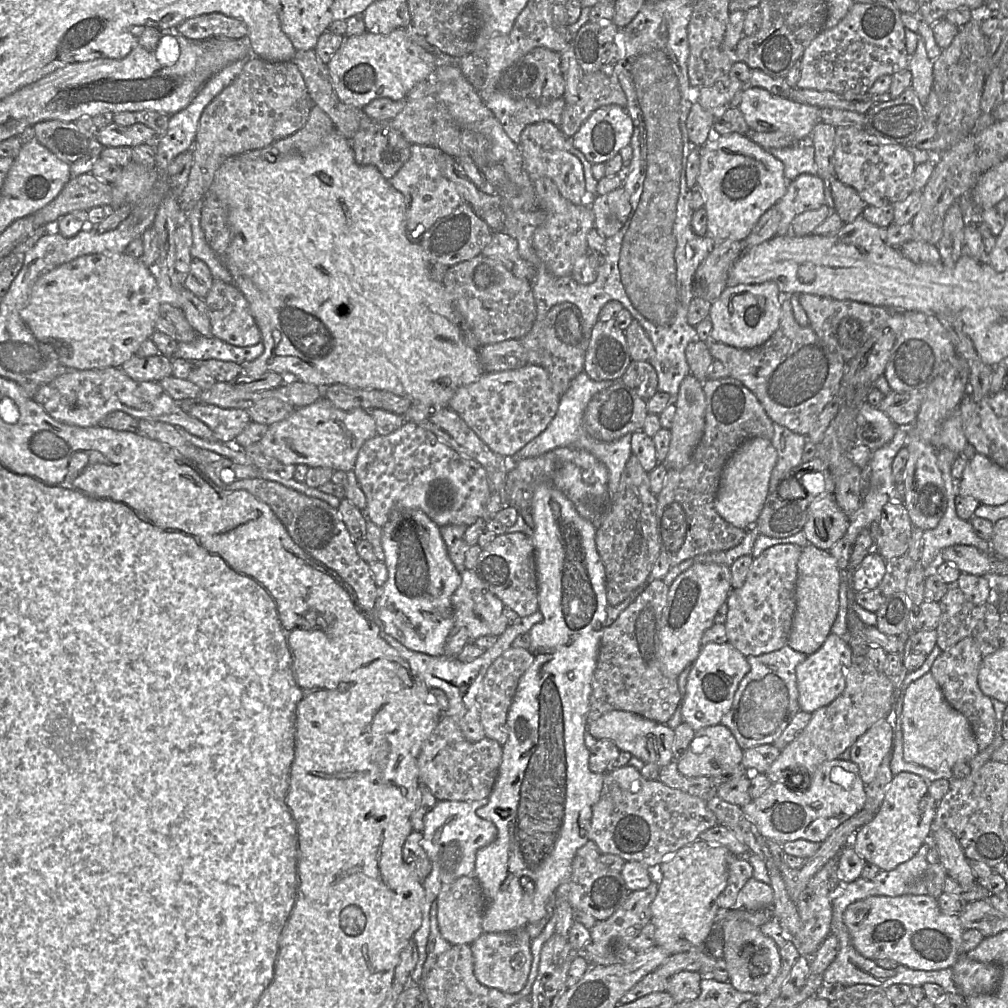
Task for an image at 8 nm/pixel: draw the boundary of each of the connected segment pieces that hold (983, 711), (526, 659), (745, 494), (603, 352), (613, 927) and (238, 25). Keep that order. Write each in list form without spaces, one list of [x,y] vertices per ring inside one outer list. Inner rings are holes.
[[[966,637],[943,651],[930,669],[947,702],[970,722],[979,751],[983,751],[993,742],[996,727],[992,699],[985,695],[978,685],[983,658],[977,642],[971,637]]]
[[[512,646],[492,663],[484,677],[482,690],[477,697],[481,725],[485,736],[497,741],[501,746],[508,739],[507,715],[519,681],[532,663],[533,656],[529,650]]]
[[[754,437],[745,440],[725,463],[715,498],[717,513],[727,522],[742,529],[751,528],[758,519],[765,499],[777,452],[771,440]]]
[[[598,321],[591,333],[584,371],[595,381],[620,380],[630,358],[625,333],[613,321]]]
[[[653,880],[647,888],[630,892],[622,906],[609,918],[596,922],[590,930],[590,941],[581,950],[581,953],[579,953],[579,955],[583,955],[589,962],[589,967],[590,965],[621,963],[618,961],[617,956],[629,947],[630,941],[651,921],[650,905],[657,895],[658,886],[658,883]]]
[[[210,13],[190,18],[178,27],[179,35],[202,42],[208,39],[236,39],[246,41],[248,28],[246,24],[236,18],[222,13]]]

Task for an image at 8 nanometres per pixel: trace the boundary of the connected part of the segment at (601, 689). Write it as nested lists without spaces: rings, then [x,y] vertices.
[[[661,579],[649,582],[616,621],[604,628],[592,680],[588,724],[614,710],[631,712],[660,724],[674,714],[680,701],[677,679],[663,675],[659,660],[660,621],[668,590]]]

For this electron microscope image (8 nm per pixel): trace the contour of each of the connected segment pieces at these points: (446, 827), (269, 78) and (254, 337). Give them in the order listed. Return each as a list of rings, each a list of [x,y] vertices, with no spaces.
[[[489,799],[476,801],[438,801],[424,817],[422,847],[430,862],[431,871],[422,882],[424,888],[423,917],[419,929],[413,935],[418,952],[417,964],[410,975],[410,983],[420,986],[422,968],[427,956],[430,934],[430,909],[442,888],[462,876],[476,879],[475,861],[477,851],[497,838],[497,828],[490,821],[477,816],[476,810],[488,804]]]
[[[250,57],[241,73],[203,111],[194,146],[194,163],[180,196],[181,212],[189,212],[209,191],[219,166],[228,157],[265,148],[302,129],[315,107],[304,78],[291,62]]]
[[[214,279],[203,300],[212,336],[239,347],[252,346],[262,340],[249,303],[234,284]]]

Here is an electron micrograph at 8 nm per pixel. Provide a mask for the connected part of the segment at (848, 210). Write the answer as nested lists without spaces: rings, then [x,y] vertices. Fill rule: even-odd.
[[[833,179],[827,184],[831,188],[834,211],[844,224],[850,223],[862,215],[866,204],[855,189],[843,184],[838,179]]]

